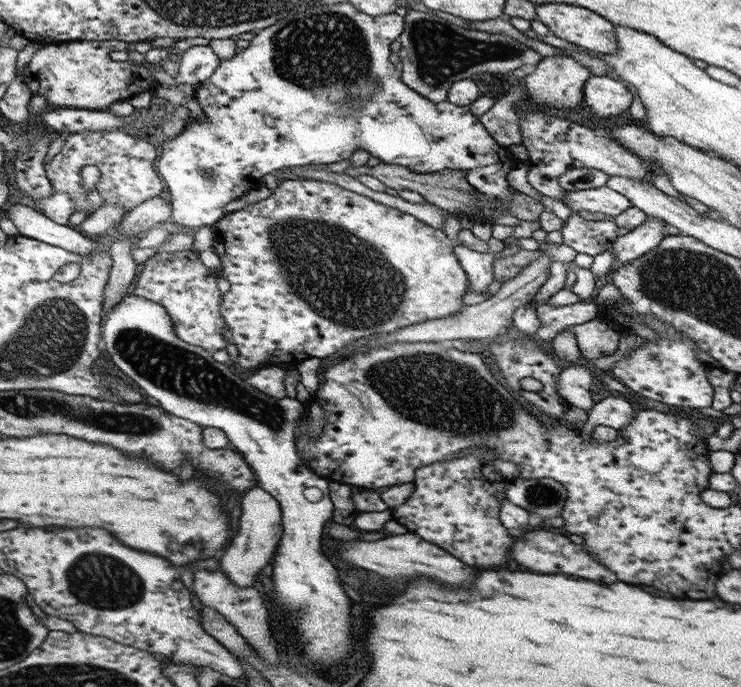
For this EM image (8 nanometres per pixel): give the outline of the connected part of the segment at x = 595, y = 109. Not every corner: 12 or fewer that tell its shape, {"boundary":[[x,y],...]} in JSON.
{"boundary":[[589,76],[582,101],[599,120],[627,110],[621,80]]}

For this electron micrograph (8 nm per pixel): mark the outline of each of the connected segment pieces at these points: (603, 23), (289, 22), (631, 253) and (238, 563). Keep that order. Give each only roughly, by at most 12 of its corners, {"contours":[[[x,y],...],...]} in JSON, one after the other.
{"contours":[[[535,6],[551,34],[597,54],[617,52],[614,24],[587,8]],[[396,13],[260,29],[163,140],[173,222],[363,150],[463,170],[509,214],[519,162],[400,81]],[[659,218],[647,220],[609,248],[613,268],[623,266],[655,248],[665,236]],[[261,487],[241,498],[221,570],[249,586],[282,534],[278,502]]]}

